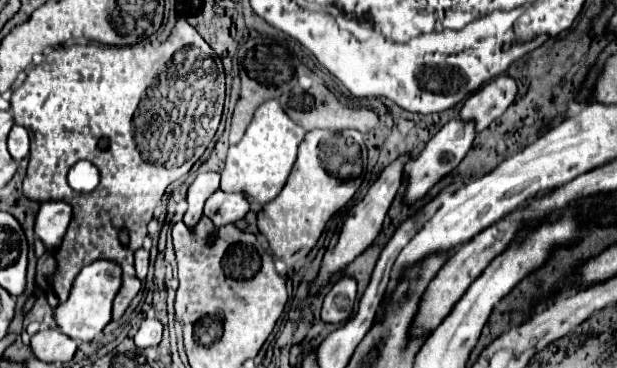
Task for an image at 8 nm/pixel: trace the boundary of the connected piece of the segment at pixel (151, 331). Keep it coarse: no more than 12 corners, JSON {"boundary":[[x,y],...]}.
{"boundary":[[143,319],[135,335],[137,347],[157,345],[163,325],[159,319]]}

